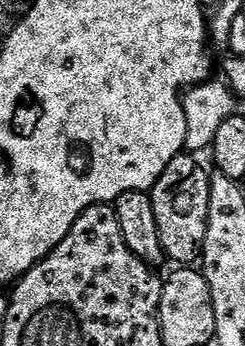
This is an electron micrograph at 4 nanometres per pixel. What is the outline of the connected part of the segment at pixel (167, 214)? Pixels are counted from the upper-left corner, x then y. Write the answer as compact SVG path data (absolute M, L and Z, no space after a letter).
M182 151L159 175L153 184L151 196L155 211L155 227L159 227L161 252L177 261L178 266L189 267L202 256L207 239L209 208L211 207L210 170L200 165L192 152Z

